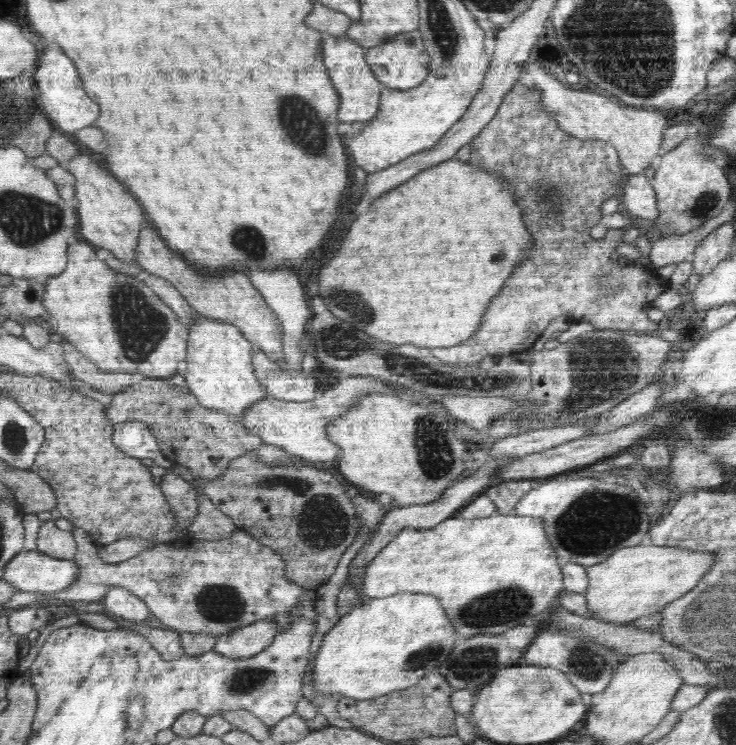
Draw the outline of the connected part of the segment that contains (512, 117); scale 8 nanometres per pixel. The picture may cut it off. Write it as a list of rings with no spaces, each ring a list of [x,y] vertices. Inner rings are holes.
[[[516,81],[512,90],[502,99],[502,105],[492,120],[470,142],[472,150],[468,162],[478,169],[502,174],[514,186],[533,245],[526,260],[520,262],[504,282],[506,286],[502,286],[502,292],[488,304],[478,330],[456,346],[430,349],[430,354],[444,364],[463,368],[479,363],[484,356],[518,355],[528,351],[550,322],[563,314],[570,314],[572,322],[583,320],[600,330],[633,329],[650,334],[659,328],[659,324],[650,320],[642,308],[646,305],[647,308],[651,307],[651,302],[669,288],[669,280],[660,278],[656,267],[638,268],[635,263],[621,267],[618,264],[620,255],[616,252],[616,247],[622,242],[625,233],[622,228],[608,229],[604,238],[594,239],[590,236],[590,230],[603,216],[600,212],[601,204],[616,196],[628,181],[617,150],[610,143],[600,144],[599,140],[578,140],[552,120],[548,126],[548,118],[552,117],[542,107],[539,90]]]

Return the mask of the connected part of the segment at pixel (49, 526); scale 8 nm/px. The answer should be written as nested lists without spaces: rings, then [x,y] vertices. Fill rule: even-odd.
[[[50,520],[41,527],[37,539],[37,551],[41,554],[61,559],[71,560],[76,554],[76,541],[71,532],[59,530],[56,520]]]

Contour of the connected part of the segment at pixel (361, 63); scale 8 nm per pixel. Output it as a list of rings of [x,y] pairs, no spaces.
[[[324,35],[321,52],[327,74],[340,97],[337,119],[340,122],[352,124],[353,122],[366,122],[374,118],[379,110],[380,95],[386,86],[374,77],[367,64],[365,58],[367,50],[345,36]]]

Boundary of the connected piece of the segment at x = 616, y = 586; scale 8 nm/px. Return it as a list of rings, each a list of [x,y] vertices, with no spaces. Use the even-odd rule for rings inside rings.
[[[647,540],[639,546],[616,550],[606,561],[585,567],[588,577],[588,590],[584,594],[587,609],[591,612],[591,618],[596,621],[612,625],[626,625],[646,614],[659,612],[669,602],[688,594],[692,588],[698,586],[698,580],[704,576],[704,572],[708,572],[708,568],[714,562],[716,562],[716,553],[656,546]]]

